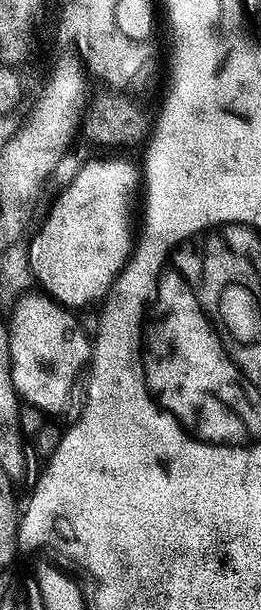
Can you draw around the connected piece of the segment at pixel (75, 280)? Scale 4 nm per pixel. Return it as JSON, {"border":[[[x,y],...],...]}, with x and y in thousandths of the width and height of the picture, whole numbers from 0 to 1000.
{"border":[[[326,266],[307,282],[261,300],[261,308],[215,326],[184,346],[169,367],[103,393],[107,441],[165,482],[195,485],[249,507],[337,503],[410,492],[414,479],[444,466],[479,438],[460,425],[490,425],[475,411],[513,411],[513,385],[475,385],[475,339],[414,339],[414,307],[383,313],[368,293],[352,293],[352,272]]]}

